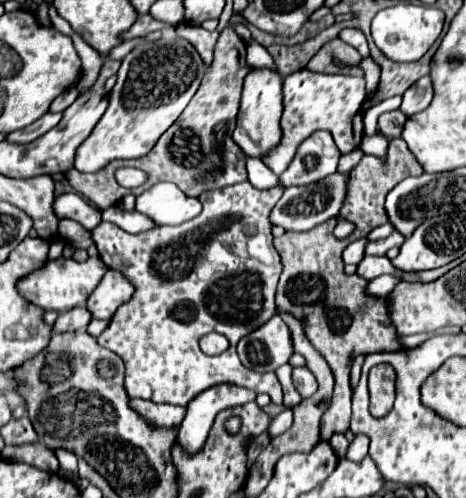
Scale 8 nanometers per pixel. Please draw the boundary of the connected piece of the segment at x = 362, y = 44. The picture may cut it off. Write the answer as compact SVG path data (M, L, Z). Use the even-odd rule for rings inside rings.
M342 29L342 31L338 33L338 37L340 37L342 41L346 41L348 45L356 47L362 57L368 55L368 43L366 43L366 37L362 35L362 31L358 31L358 29Z

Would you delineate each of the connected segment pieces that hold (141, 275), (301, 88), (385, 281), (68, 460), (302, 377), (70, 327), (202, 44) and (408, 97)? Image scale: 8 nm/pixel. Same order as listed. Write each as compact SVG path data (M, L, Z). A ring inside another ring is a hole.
M244 181L226 189L202 193L202 213L176 227L154 227L132 235L114 223L102 221L92 231L92 239L104 265L108 269L120 271L134 287L130 301L116 309L106 331L96 337L98 345L122 357L126 365L124 389L130 397L148 399L154 403L188 405L190 399L212 385L236 383L256 393L268 393L272 403L282 405L282 387L276 373L250 371L240 363L236 355L236 343L240 341L240 337L252 333L254 329L258 329L258 325L262 325L276 313L274 289L282 273L282 265L276 249L272 247L272 223L268 219L268 213L282 197L282 191L282 187L256 189L248 181ZM212 331L226 335L226 339L230 341L230 349L216 357L202 353L202 349L198 347L200 337Z
M308 69L296 71L284 79L284 113L282 113L282 139L262 157L264 165L280 175L296 155L296 147L312 135L316 129L326 129L332 133L342 155L356 149L364 135L362 125L362 103L364 103L364 77L350 75L324 75ZM354 119L356 119L356 137L354 137Z
M380 275L372 281L368 281L366 285L366 295L370 297L386 297L386 293L390 293L390 289L394 289L398 281L390 281L390 275Z
M58 449L56 451L56 457L60 461L60 469L70 473L72 479L78 479L78 467L76 467L76 455L70 453L70 451L64 451L64 449Z
M294 367L292 369L292 381L294 381L294 387L298 389L298 393L302 397L310 397L318 389L318 383L316 383L314 375L306 367Z
M80 305L80 307L74 307L74 309L66 311L66 313L60 313L58 319L56 319L56 323L54 323L54 327L52 327L52 331L54 331L54 333L86 331L90 319L92 319L90 311L88 311L84 305Z
M180 23L176 27L176 35L182 37L182 39L186 39L186 41L190 41L196 47L196 51L204 57L206 63L212 61L212 49L214 49L214 43L216 43L216 39L220 35L218 31L210 33L204 27L190 27L186 23Z
M422 77L418 83L414 83L406 93L404 93L404 101L402 101L402 107L400 111L406 115L406 117L412 117L414 113L420 113L424 111L432 101L432 81L430 77Z

